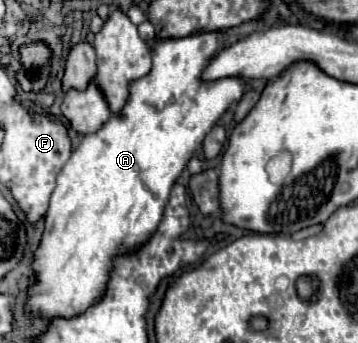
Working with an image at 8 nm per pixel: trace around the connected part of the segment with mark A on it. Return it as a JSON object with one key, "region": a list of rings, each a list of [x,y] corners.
{"region":[[[225,30],[193,32],[185,38],[163,38],[151,46],[153,68],[147,76],[129,84],[129,98],[121,112],[113,114],[97,132],[85,134],[71,158],[57,176],[57,188],[51,194],[49,210],[45,216],[45,230],[35,252],[35,284],[31,288],[29,312],[33,316],[73,316],[89,308],[105,294],[105,282],[109,280],[109,266],[115,254],[135,250],[149,240],[149,234],[157,230],[163,208],[169,198],[169,190],[177,176],[201,146],[205,134],[215,122],[243,98],[247,80],[239,76],[203,80],[201,74],[207,64],[217,56],[227,40]]]}

